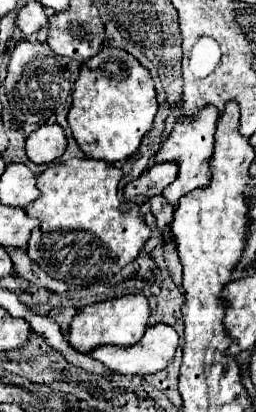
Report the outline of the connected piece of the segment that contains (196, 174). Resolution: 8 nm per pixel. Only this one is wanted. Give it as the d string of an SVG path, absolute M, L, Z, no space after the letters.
M213 106L201 108L201 112L197 112L197 116L193 116L193 120L185 120L185 116L179 114L175 118L175 126L173 126L171 134L163 140L159 152L155 154L157 162L165 162L165 160L179 162L179 174L177 174L175 182L169 184L169 188L165 188L165 192L163 192L167 202L171 202L173 206L177 206L177 200L183 194L191 192L193 188L209 184L209 158L213 154L213 134L215 134L217 118L219 118L219 112Z

